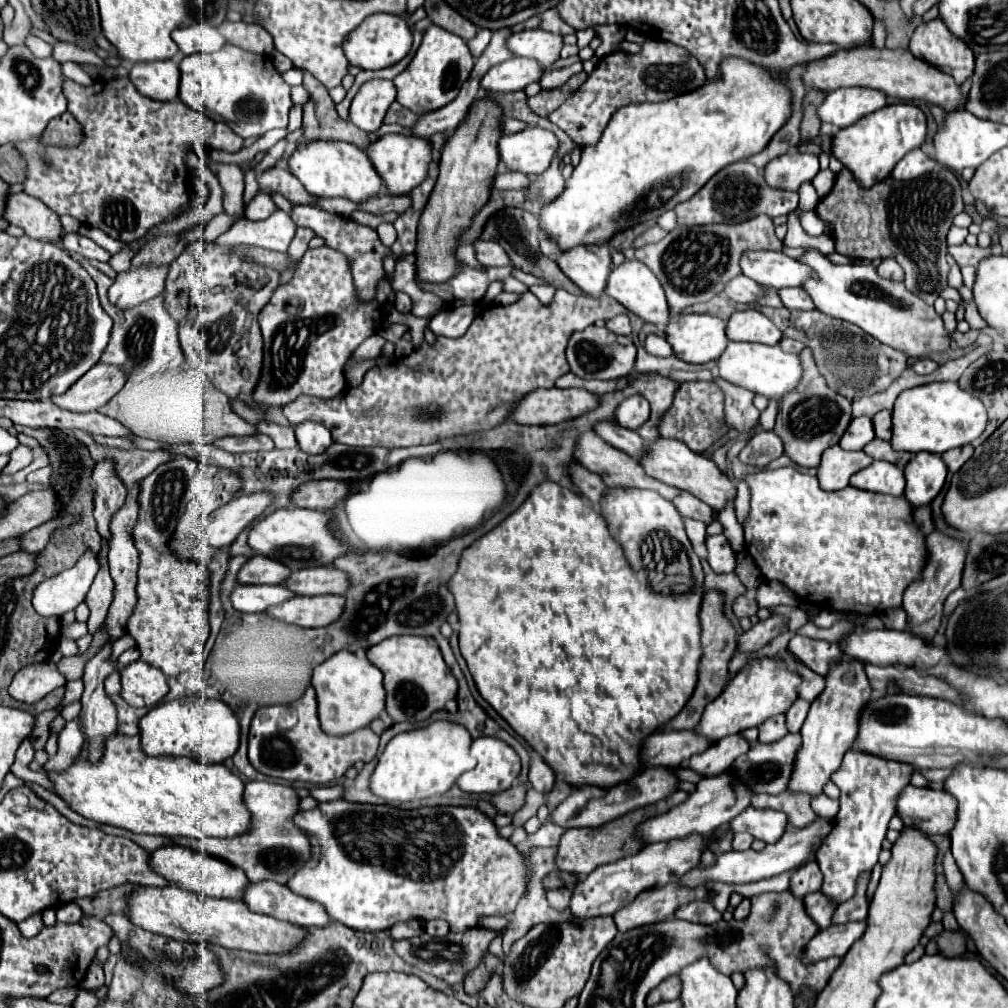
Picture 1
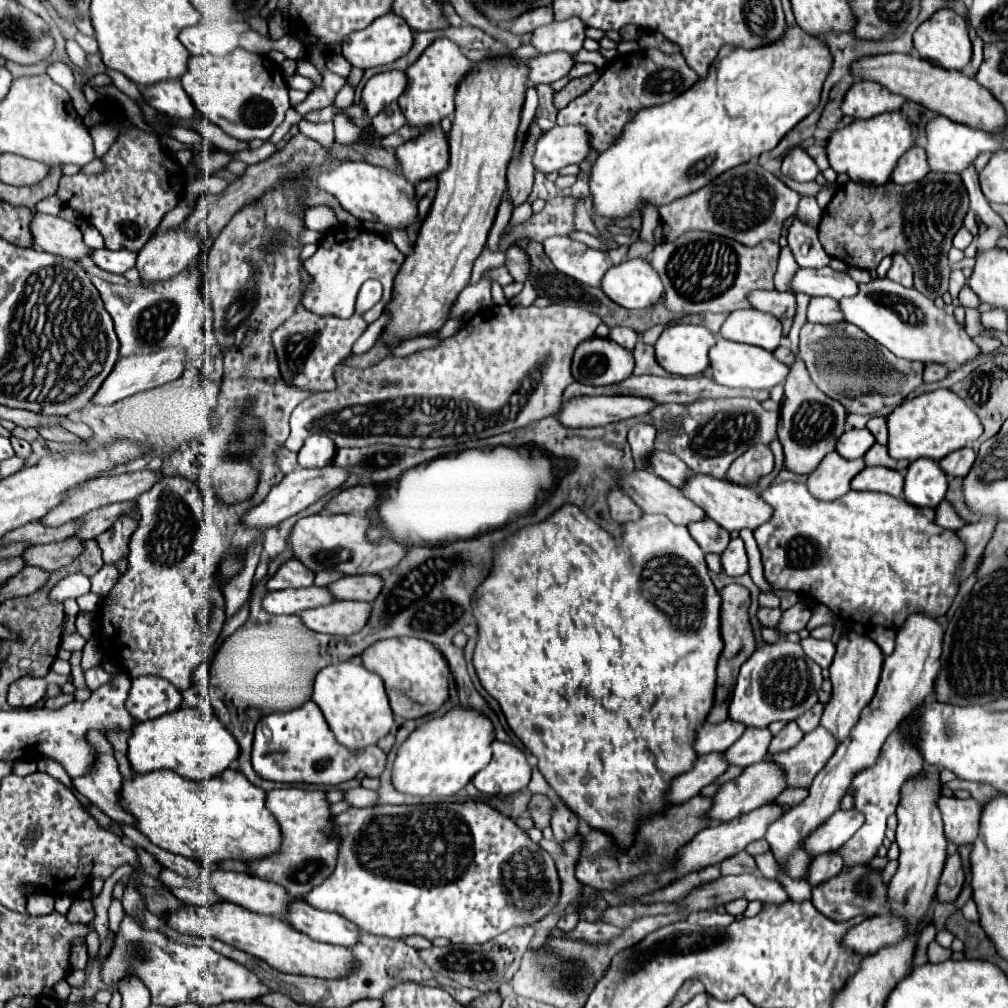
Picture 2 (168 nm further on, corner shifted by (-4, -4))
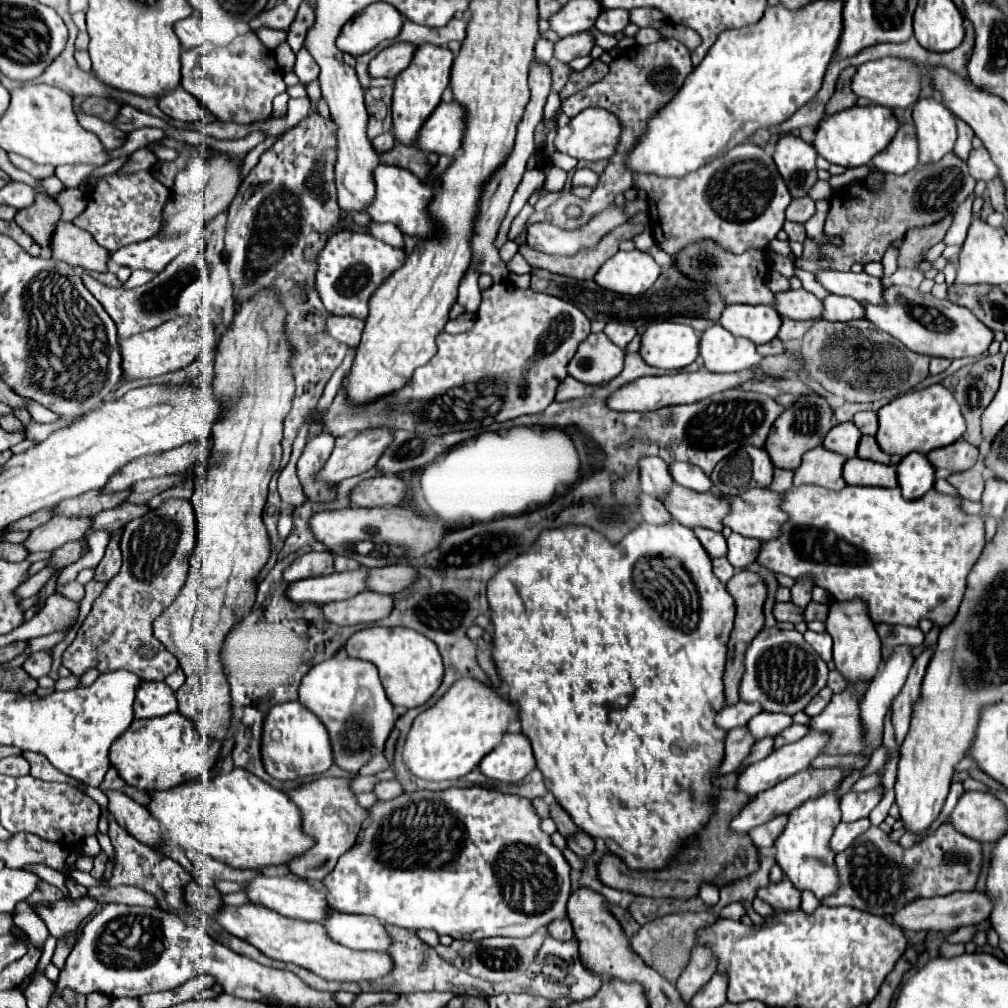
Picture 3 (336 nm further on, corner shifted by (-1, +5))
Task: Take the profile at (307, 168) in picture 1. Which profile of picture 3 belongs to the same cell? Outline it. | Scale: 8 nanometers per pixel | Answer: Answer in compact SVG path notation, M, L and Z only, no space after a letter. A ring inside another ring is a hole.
M378 164L374 168L374 184L376 184L376 196L372 204L366 208L366 212L374 222L392 222L404 234L418 236L418 238L426 238L434 234L436 226L428 216L428 202L434 196L430 186L422 184L420 178L416 178L412 172L406 172L404 168L390 166L390 164Z

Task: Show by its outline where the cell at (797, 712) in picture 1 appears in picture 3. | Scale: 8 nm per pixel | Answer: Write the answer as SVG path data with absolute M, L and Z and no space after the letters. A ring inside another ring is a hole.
M824 688L818 696L814 696L812 700L810 700L810 704L804 708L804 714L806 716L816 716L818 712L822 712L822 708L830 702L830 698L832 698L832 692L830 692L830 688Z

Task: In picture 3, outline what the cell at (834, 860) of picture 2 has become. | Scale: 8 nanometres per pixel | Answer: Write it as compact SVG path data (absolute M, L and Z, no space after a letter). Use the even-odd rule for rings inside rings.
M862 818L858 822L850 822L850 824L838 824L836 830L834 830L834 836L830 838L830 850L834 854L840 854L844 852L852 842L854 838L858 838L862 832L866 832L870 826L870 820L868 818Z

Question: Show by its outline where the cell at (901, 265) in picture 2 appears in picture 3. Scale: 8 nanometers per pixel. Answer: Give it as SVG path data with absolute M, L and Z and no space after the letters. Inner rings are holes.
M948 216L946 220L942 220L942 224L934 224L934 228L918 228L914 232L906 232L904 242L898 246L898 268L918 268L918 264L924 262L924 254L938 244L946 230L950 228L952 218Z

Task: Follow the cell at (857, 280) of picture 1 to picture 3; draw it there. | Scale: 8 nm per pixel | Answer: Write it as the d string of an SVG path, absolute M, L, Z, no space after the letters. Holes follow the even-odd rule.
M888 286L882 290L882 300L882 304L862 302L864 318L882 332L900 340L916 354L942 356L948 360L980 356L994 340L988 326L984 326L974 314L970 314L968 308L958 306L950 300L938 300L932 294L922 294L920 290L910 286Z

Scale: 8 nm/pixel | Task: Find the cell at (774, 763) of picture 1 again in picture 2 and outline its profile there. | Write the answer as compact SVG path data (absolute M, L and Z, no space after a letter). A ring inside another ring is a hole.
M819 725L817 729L807 733L793 749L787 749L773 757L767 755L765 759L773 759L785 767L789 787L809 787L813 777L835 753L837 745L839 743L833 741L833 735Z

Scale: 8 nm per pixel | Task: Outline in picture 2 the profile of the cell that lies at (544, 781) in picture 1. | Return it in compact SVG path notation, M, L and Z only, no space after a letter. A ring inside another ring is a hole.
M555 799L553 803L555 803L555 811L551 819L551 829L555 833L555 841L563 843L577 837L577 821L579 821L577 815L573 815L561 799Z

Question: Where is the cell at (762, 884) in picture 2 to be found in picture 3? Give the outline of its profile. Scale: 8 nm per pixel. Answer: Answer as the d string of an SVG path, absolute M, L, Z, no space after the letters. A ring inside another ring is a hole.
M786 876L778 884L770 882L768 886L758 888L756 896L762 898L764 902L772 904L772 908L776 908L776 910L794 910L794 908L800 908L798 890L794 888L794 884L790 880L786 880Z

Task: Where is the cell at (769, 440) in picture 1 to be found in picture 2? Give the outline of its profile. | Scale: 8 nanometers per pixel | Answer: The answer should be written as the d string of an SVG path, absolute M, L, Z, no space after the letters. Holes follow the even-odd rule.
M753 445L747 449L741 457L737 457L729 471L727 471L727 481L733 485L741 487L753 487L757 481L773 471L773 453L767 445Z

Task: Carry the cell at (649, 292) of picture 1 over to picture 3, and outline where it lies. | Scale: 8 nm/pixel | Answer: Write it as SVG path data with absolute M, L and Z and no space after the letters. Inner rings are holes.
M620 250L602 264L594 280L606 290L638 296L646 292L656 282L658 276L660 276L660 266L654 262L654 258L648 252Z

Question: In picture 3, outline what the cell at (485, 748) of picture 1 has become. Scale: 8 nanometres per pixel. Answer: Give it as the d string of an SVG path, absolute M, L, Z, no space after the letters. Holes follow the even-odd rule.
M504 734L502 742L480 762L480 772L492 780L514 784L536 768L530 742L524 734Z

